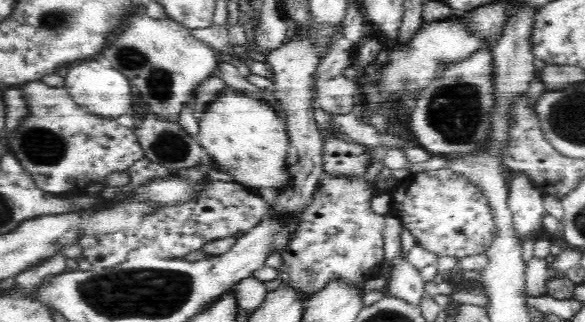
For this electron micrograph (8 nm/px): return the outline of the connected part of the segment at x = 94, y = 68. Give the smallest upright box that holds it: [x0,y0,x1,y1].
[65,62,133,118]

